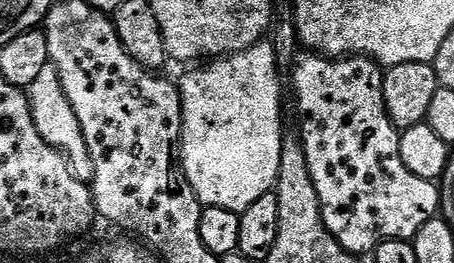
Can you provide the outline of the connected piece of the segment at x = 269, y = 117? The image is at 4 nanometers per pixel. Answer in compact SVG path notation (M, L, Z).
M265 38L233 56L213 59L209 68L196 66L193 72L178 80L182 108L178 163L204 208L241 213L276 187L286 131L280 117L280 72L276 69L276 48L270 40Z

